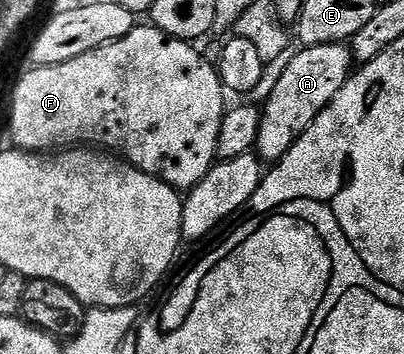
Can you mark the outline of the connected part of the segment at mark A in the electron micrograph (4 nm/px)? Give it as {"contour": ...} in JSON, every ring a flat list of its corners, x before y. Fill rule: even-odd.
{"contour":[[347,44,309,45,299,51,301,53,293,52,283,62,284,70,273,83,268,102,262,105,255,152,264,163,283,159,286,151,290,151,292,144,308,130,316,116,332,102,334,95,342,91,354,72,352,50]]}

